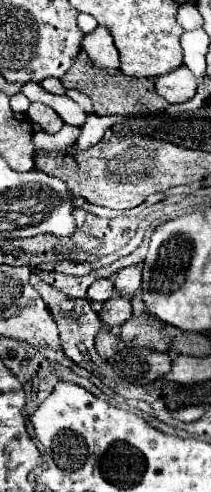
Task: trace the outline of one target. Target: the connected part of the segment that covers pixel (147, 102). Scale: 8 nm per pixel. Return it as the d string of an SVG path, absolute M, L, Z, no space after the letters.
M80 52L76 56L74 64L60 78L60 82L64 84L64 88L76 88L76 90L84 92L86 96L90 96L90 100L94 104L94 112L98 116L136 116L140 106L144 106L148 112L160 112L170 106L162 96L156 94L154 80L130 78L130 76L124 76L120 70L102 72L100 68L94 68L94 64L90 64L90 60L86 60L86 52Z

